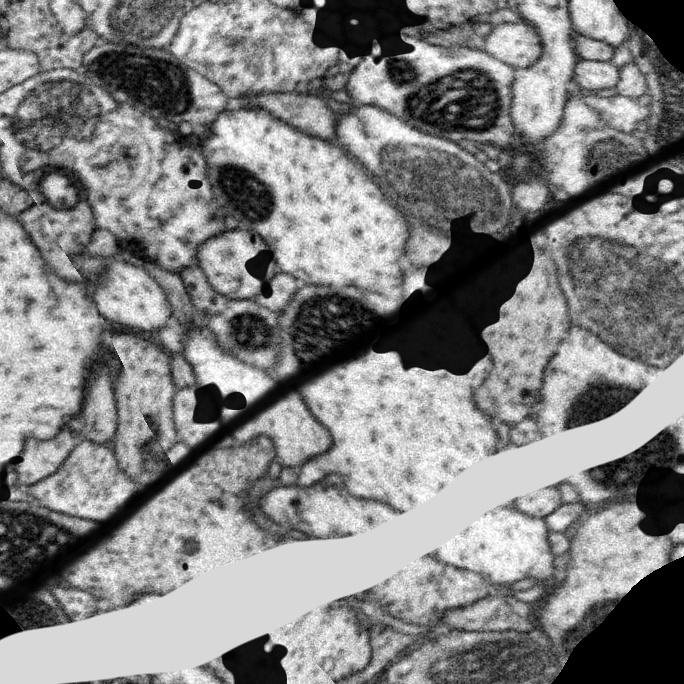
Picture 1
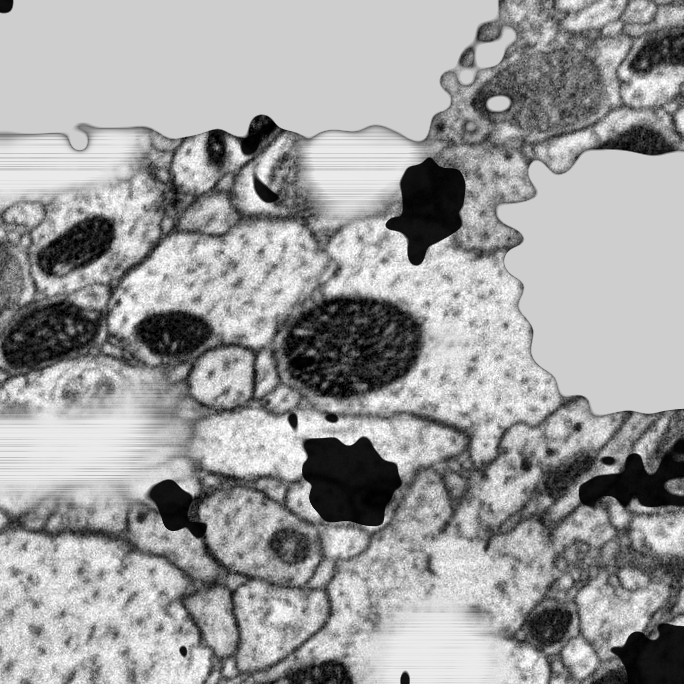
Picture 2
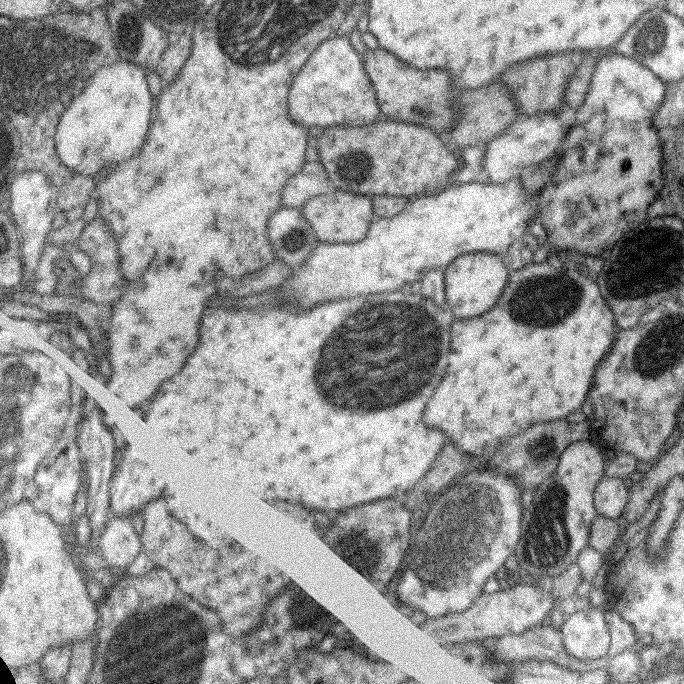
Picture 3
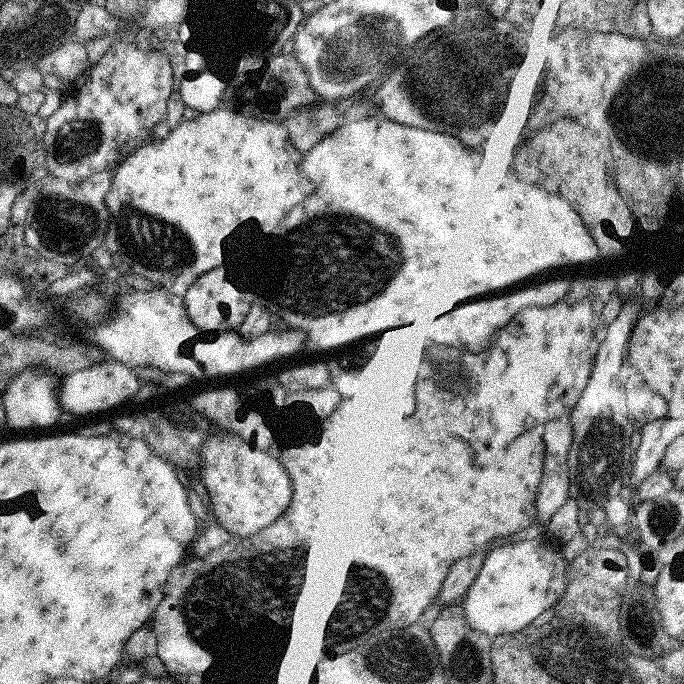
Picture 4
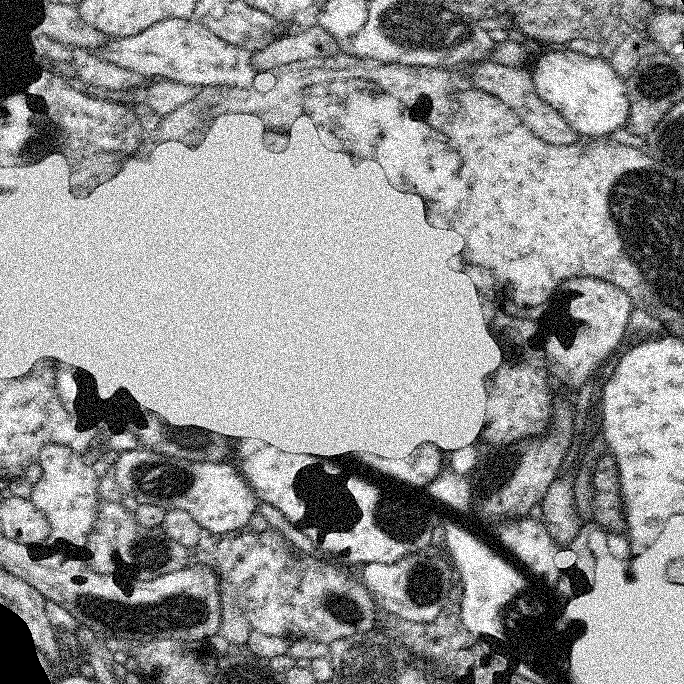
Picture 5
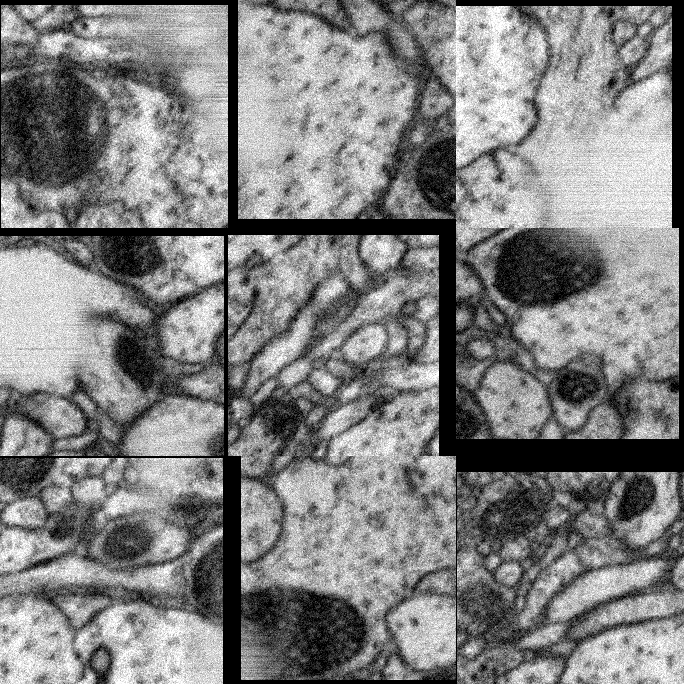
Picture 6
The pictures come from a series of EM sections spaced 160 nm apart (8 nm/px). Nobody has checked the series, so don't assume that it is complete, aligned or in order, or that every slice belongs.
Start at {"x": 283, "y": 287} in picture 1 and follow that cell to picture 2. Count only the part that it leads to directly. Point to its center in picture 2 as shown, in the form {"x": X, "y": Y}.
{"x": 267, "y": 379}

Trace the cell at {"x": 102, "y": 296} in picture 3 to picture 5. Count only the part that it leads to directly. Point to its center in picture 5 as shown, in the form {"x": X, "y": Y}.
{"x": 516, "y": 87}

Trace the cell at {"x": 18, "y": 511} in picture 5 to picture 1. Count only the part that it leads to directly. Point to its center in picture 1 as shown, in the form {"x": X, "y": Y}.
{"x": 515, "y": 46}

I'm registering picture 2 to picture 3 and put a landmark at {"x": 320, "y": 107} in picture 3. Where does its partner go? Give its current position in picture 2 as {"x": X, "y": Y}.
{"x": 283, "y": 607}

